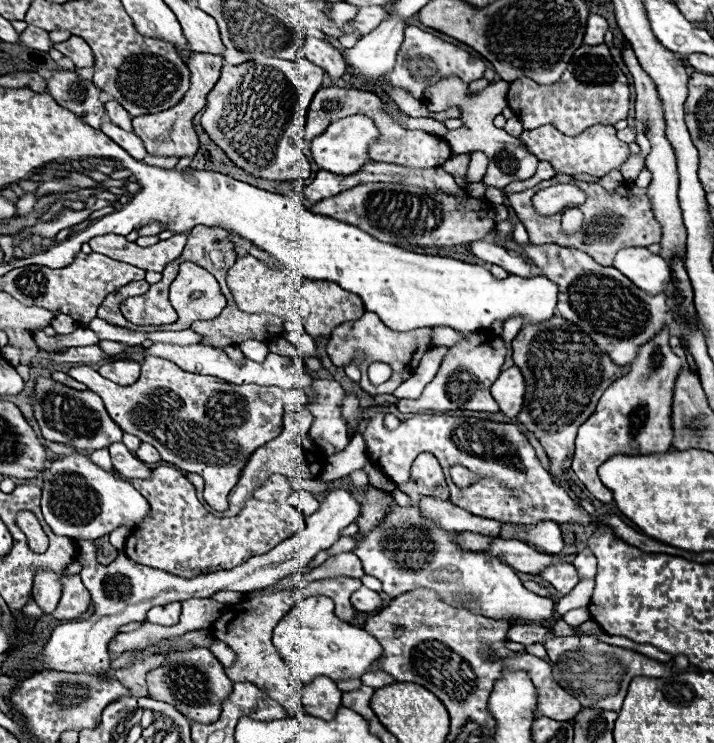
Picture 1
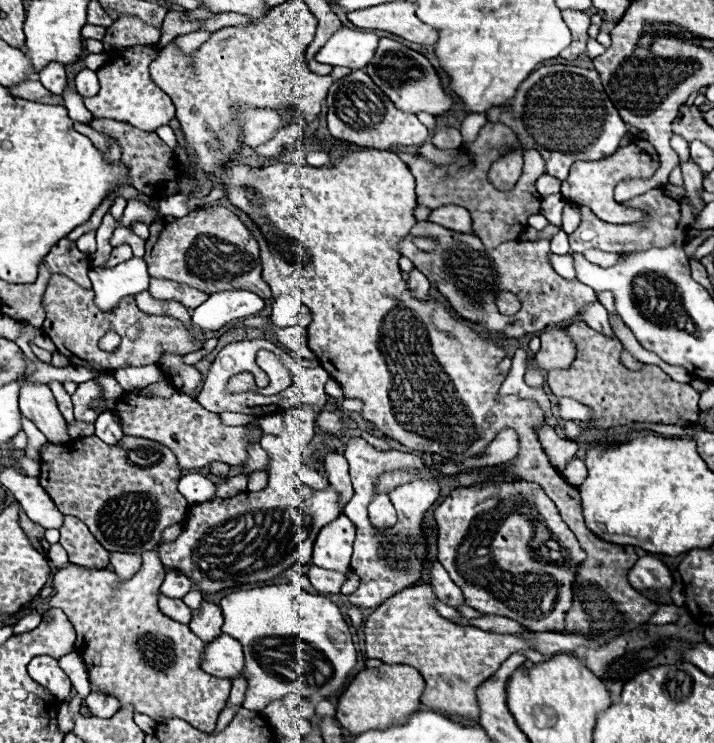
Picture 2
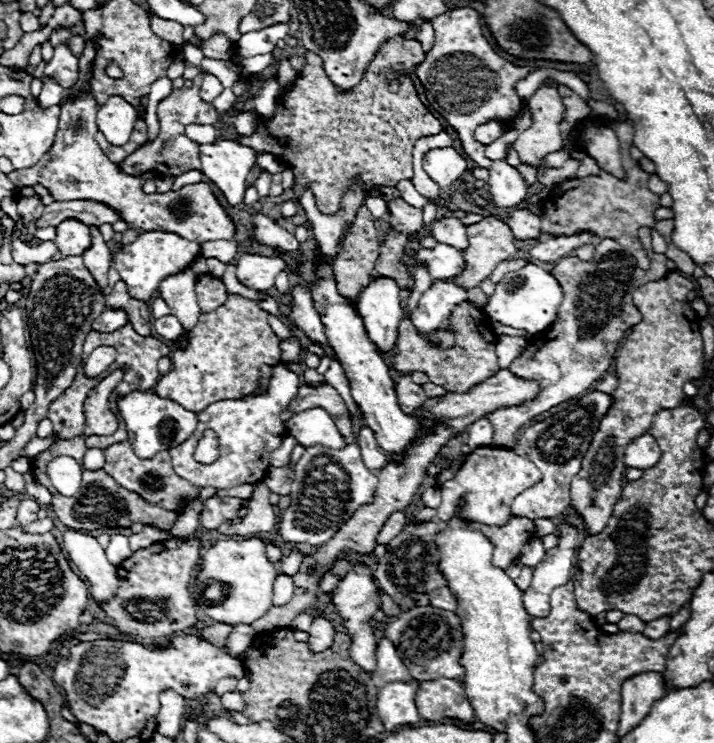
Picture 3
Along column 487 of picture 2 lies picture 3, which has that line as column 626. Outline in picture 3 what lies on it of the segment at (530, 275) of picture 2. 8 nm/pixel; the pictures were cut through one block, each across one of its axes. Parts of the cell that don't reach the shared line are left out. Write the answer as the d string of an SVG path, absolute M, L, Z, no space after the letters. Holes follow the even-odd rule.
M642 226L638 232L642 246L646 248L652 262L648 270L638 268L636 258L612 238L604 238L596 244L596 254L590 262L566 256L554 264L552 274L564 288L564 300L560 304L558 320L552 328L548 328L548 332L530 338L528 348L508 366L508 370L518 378L540 382L540 392L536 400L528 400L520 406L496 408L494 412L484 416L494 426L492 446L512 448L512 444L516 444L518 428L524 426L530 418L590 390L592 384L610 370L620 340L634 324L642 320L640 312L632 304L632 292L646 282L662 278L666 272L668 258L664 254L656 254L650 248L650 234L652 228L648 226Z

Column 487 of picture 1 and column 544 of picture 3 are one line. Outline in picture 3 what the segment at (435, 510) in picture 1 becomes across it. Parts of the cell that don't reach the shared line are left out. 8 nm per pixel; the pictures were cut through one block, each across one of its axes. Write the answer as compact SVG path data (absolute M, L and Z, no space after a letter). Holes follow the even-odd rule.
M548 518L536 520L536 522L534 522L534 528L536 528L536 534L534 534L534 536L538 536L538 538L542 538L544 534L550 534L550 532L554 532L554 530L556 530L554 522L552 522L552 520L548 520Z

